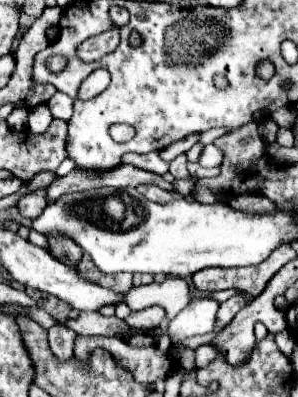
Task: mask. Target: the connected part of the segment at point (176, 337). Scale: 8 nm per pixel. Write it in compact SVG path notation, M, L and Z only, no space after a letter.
M214 299L191 300L189 306L185 306L167 324L167 332L171 336L171 342L179 344L185 338L191 338L191 336L197 336L197 334L211 334L215 330L219 306L221 304Z

